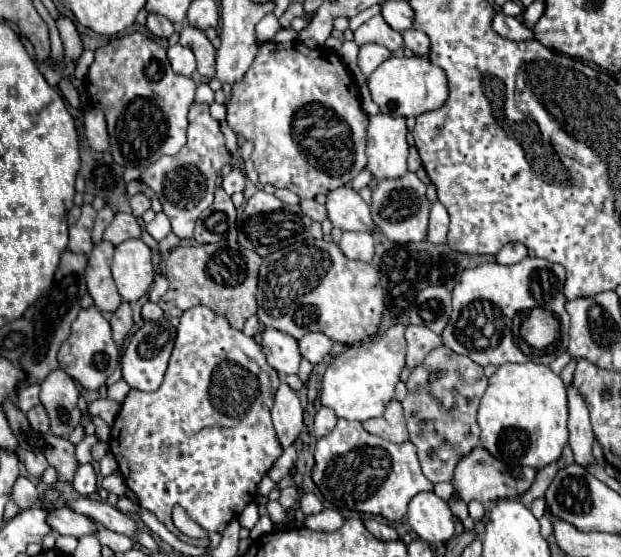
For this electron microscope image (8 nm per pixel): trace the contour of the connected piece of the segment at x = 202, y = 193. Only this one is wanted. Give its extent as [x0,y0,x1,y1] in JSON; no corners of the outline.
[141,103,229,239]

